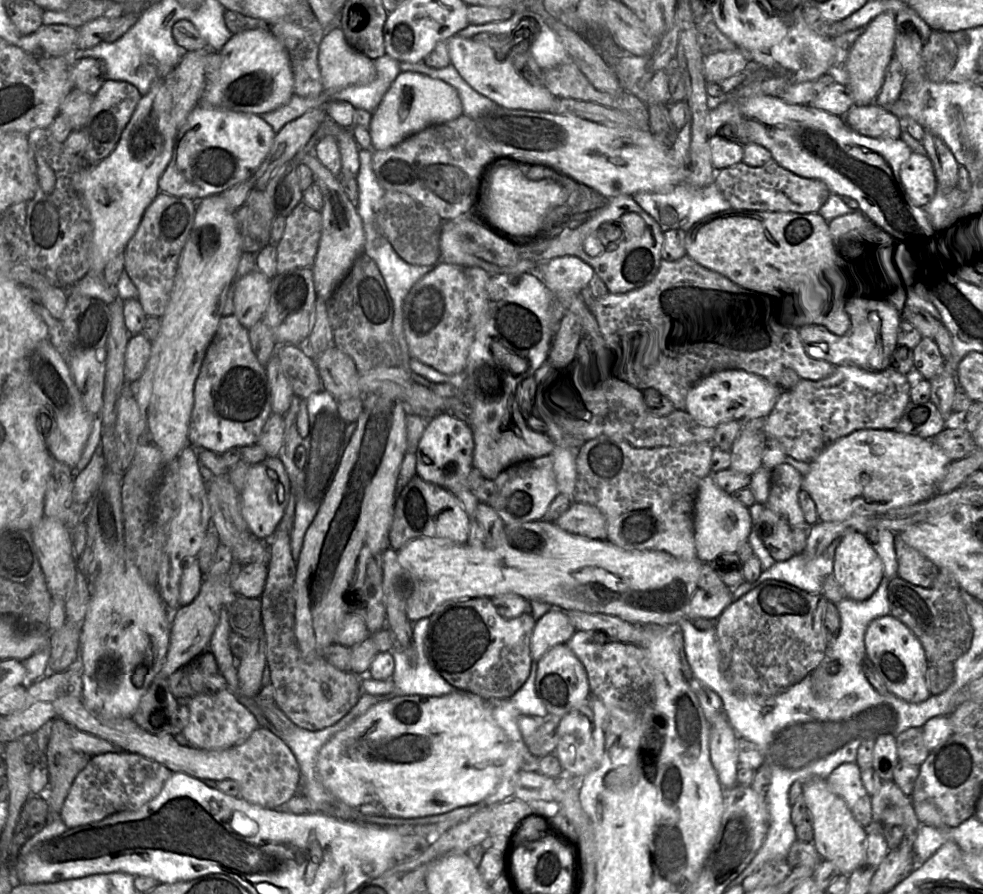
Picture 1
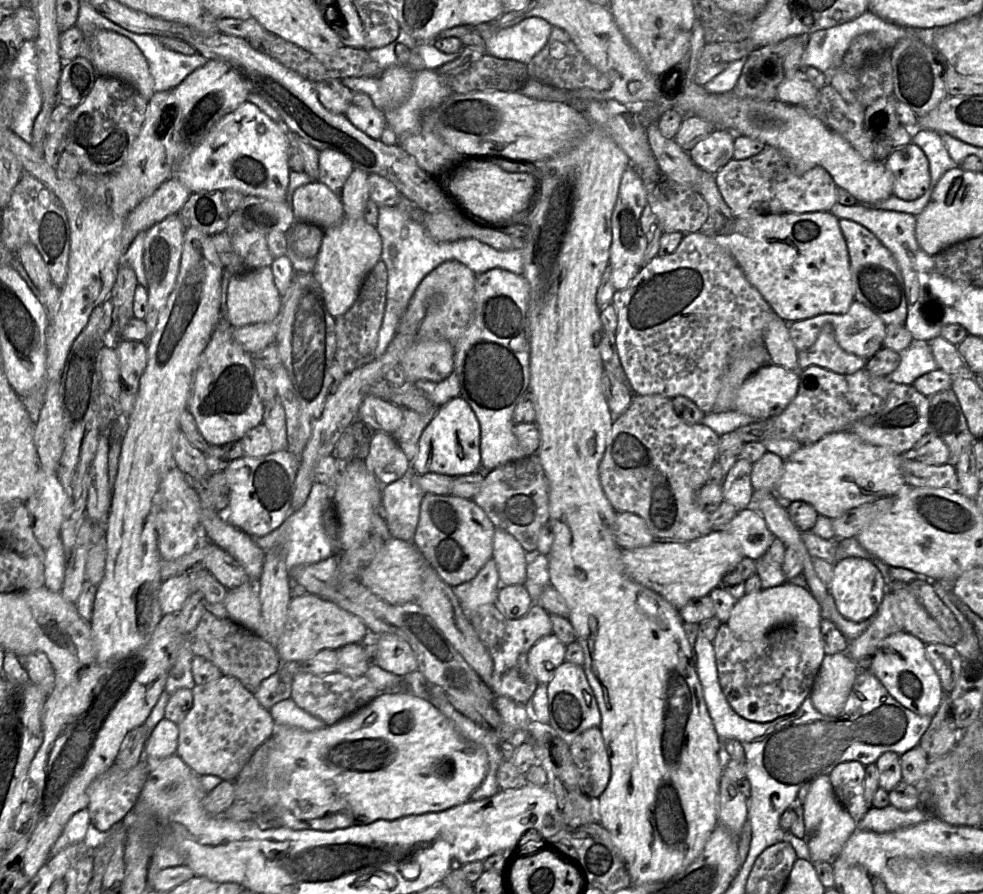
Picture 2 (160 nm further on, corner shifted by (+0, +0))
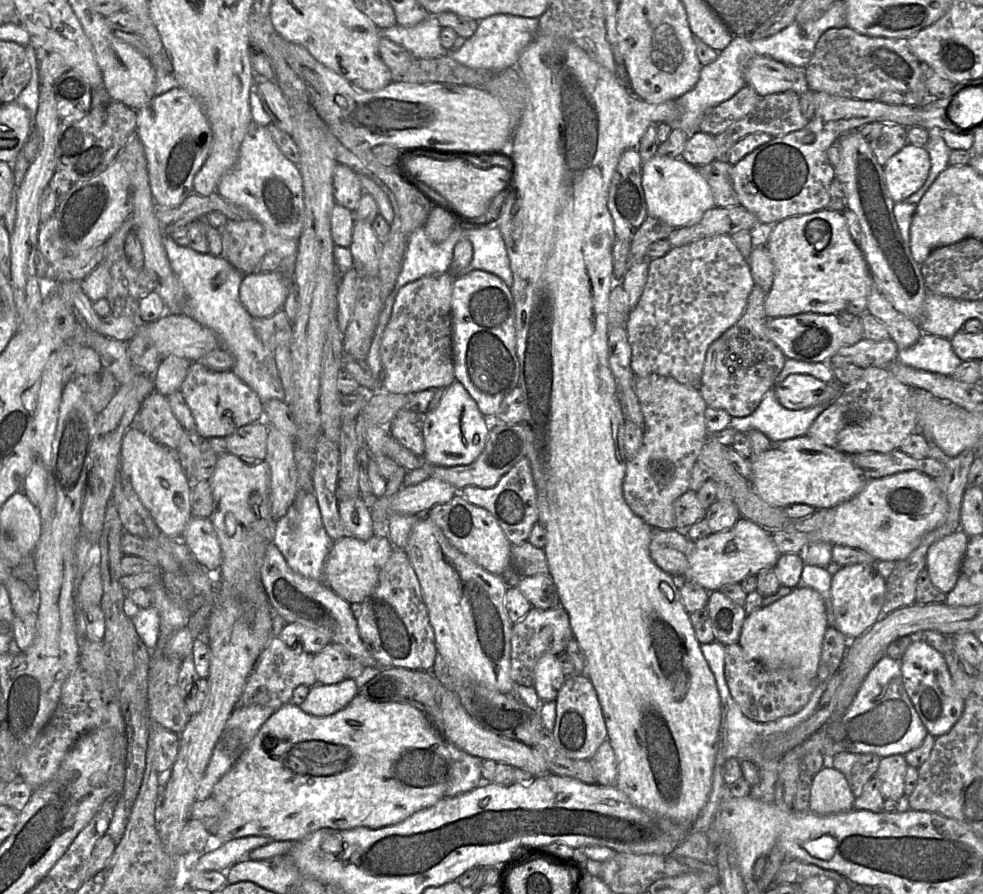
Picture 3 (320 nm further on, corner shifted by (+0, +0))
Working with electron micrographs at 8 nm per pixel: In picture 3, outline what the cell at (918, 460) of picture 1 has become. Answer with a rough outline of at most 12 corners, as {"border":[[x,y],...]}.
{"border":[[809,435],[749,460],[779,508],[830,509],[868,481],[851,455]]}

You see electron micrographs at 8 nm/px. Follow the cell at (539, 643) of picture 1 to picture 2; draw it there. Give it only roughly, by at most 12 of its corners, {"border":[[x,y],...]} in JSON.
{"border":[[554,634],[537,641],[528,664],[548,684],[565,661],[566,645]]}

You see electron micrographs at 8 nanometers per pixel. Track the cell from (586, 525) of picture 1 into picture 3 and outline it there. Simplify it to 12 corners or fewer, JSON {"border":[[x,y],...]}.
{"border":[[653,528],[655,564],[681,579],[693,548],[685,531]]}

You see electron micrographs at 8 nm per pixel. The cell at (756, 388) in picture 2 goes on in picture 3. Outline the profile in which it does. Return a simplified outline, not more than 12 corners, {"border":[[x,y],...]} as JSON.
{"border":[[791,374],[774,389],[790,410],[834,397],[834,386],[808,374]]}

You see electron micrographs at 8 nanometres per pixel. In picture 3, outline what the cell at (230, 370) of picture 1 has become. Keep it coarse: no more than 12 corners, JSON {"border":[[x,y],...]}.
{"border":[[193,362],[179,391],[203,440],[263,420],[233,371]]}

